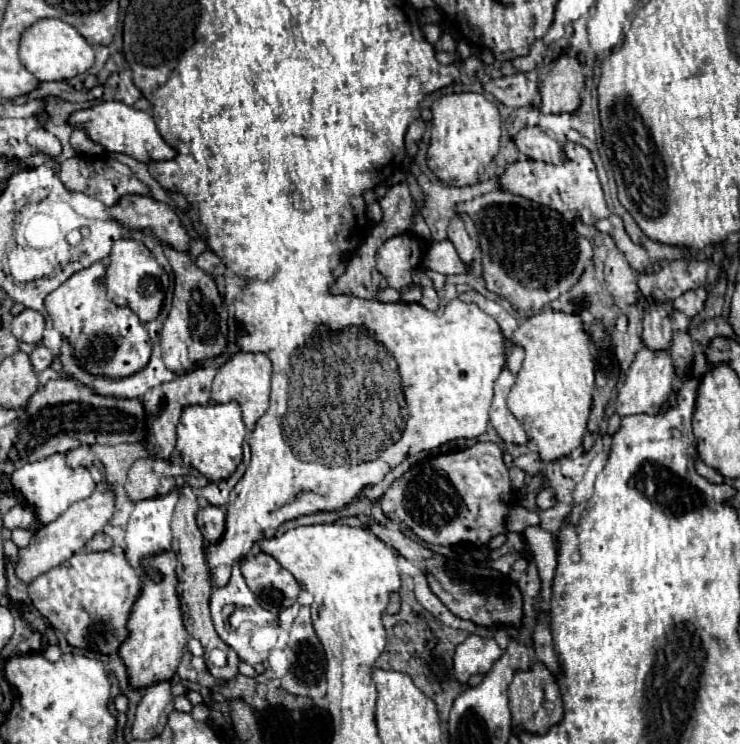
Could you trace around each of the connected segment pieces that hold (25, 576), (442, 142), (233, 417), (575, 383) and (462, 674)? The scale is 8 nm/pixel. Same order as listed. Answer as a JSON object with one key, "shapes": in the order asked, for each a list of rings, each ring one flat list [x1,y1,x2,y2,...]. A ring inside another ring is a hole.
{"shapes":[[[100,481,88,499,70,505,68,511,62,513,56,521,40,527,32,537,30,545,20,549,20,561,16,567,18,579,30,583,40,573,46,573,48,569,72,557,76,551,82,551,86,541,90,541,98,531,102,531,102,527,112,519,112,515,114,515,114,493,106,481]],[[448,93,432,103,432,141,428,147,428,167,448,185,474,185,480,171,500,149,500,113,480,93]],[[236,401,226,405,192,405,182,411,180,423,176,427,176,449,182,461,198,469,210,483,222,481,228,479,240,465,246,428,253,431,255,424,246,427,246,423,242,423,240,405,236,405]],[[562,311,538,313,524,319,512,339,524,347,526,357,508,395,508,409,522,423,544,463,562,459,582,445,592,407,597,365,592,361,582,319]],[[470,635,456,647,454,653,454,675,460,683,466,683,472,675,485,675,492,663,502,655,502,649,492,637]]]}

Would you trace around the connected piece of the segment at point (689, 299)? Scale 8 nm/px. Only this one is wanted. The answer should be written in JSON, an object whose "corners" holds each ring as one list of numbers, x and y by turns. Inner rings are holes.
{"corners":[[700,287,700,289,688,291,688,293,680,295,678,299,674,299,674,301,672,301,672,307,674,307,674,311,680,311,680,313,684,313,688,319,692,319,692,317,696,317,696,315,702,311,704,301,706,301,706,289]]}

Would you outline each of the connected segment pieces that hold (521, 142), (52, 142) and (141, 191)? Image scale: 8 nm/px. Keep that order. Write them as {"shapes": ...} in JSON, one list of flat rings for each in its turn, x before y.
{"shapes":[[[540,127,520,129,514,137,514,143,520,149,520,153,524,153,530,159,548,161,554,165,558,165,564,159,562,147,552,137,548,137]],[[42,127,34,129,34,131,28,135,28,143,30,143,36,151,40,151,40,153,44,153,44,155,50,155,50,157,60,155,60,151,62,151,62,145,60,145,58,137,54,137,52,133,48,133,48,131,42,129]],[[72,157,72,159,66,159,62,165,60,165,60,181,72,189,72,191,82,191,86,193,88,197,94,197,100,199,104,205,114,205,116,201,120,201,120,197,124,197,126,193,138,193,138,195,148,195,148,187,138,181,134,177,134,173,122,165,120,161,116,159,84,159,84,157]]]}

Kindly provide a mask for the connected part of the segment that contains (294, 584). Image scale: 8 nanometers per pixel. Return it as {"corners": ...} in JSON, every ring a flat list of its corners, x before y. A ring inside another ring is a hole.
{"corners":[[258,553,256,557,242,561,242,575,264,609,280,613,296,603,300,585,274,557]]}

